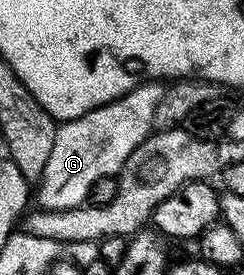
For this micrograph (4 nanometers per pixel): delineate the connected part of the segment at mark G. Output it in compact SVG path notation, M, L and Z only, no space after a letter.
M146 82L132 88L115 102L107 102L79 118L58 123L55 142L51 146L51 154L47 157L47 166L43 166L41 179L35 184L36 207L47 212L80 208L88 201L91 186L99 182L99 178L117 176L123 162L131 158L131 150L135 150L135 146L143 143L154 131L155 110L159 107L159 98L163 98L164 93L165 88L160 83Z

